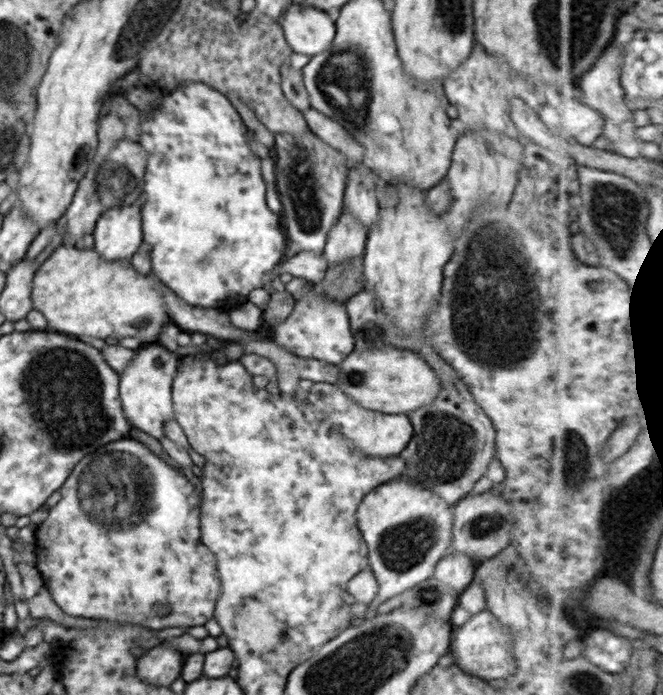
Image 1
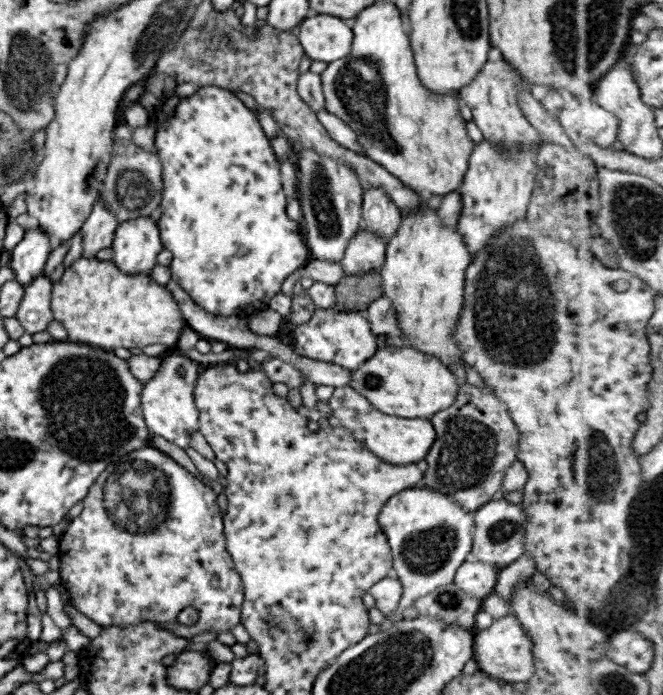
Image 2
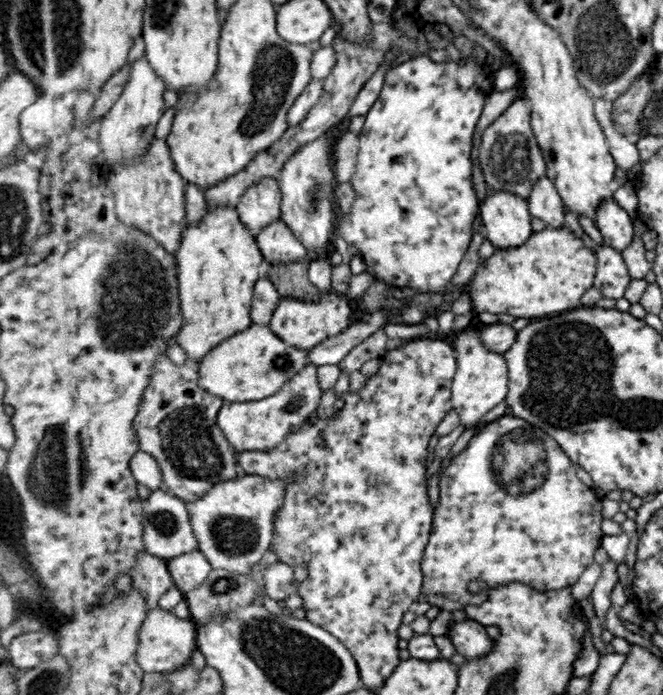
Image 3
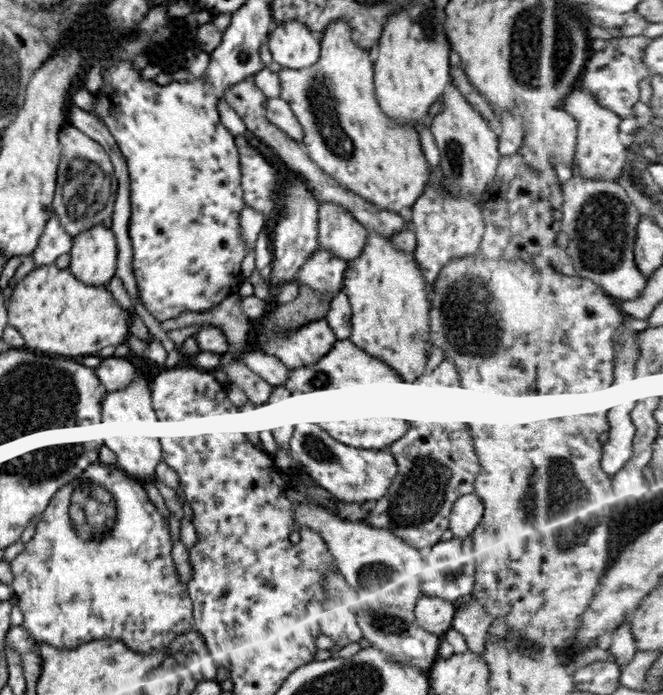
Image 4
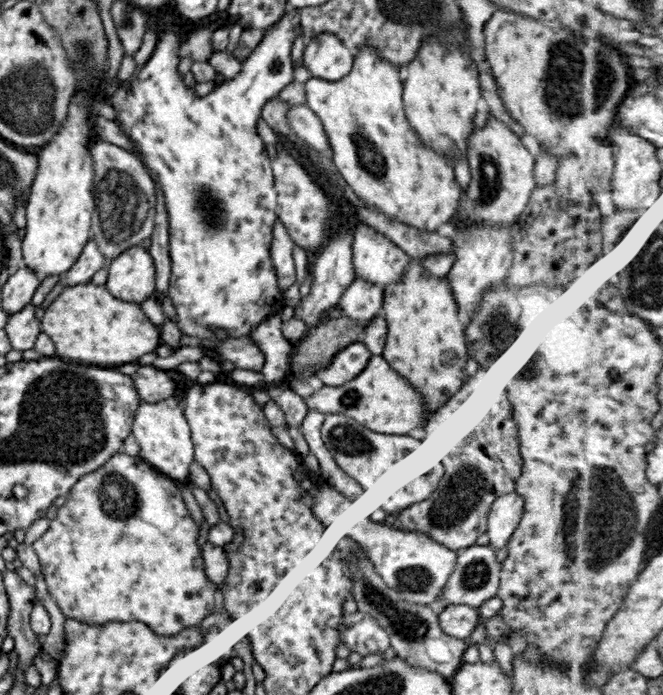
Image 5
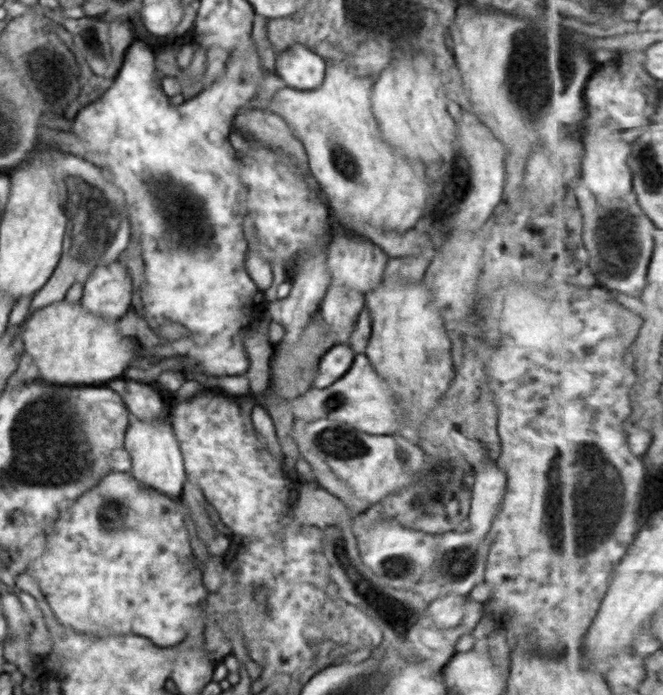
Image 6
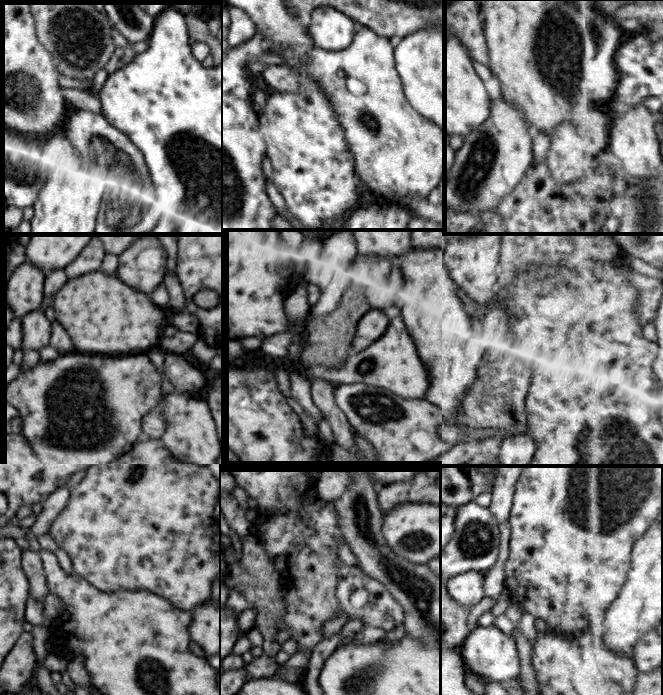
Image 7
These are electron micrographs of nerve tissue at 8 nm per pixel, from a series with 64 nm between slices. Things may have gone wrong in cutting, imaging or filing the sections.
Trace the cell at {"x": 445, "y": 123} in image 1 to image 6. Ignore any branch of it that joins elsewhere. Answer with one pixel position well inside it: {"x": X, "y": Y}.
{"x": 360, "y": 176}

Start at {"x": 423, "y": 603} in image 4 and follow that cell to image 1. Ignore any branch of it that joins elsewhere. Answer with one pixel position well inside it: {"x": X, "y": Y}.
{"x": 456, "y": 570}

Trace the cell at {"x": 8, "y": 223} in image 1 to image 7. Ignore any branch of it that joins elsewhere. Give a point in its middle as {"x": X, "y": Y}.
{"x": 24, "y": 290}

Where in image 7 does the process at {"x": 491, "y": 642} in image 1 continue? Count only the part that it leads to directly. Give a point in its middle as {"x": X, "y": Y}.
{"x": 490, "y": 654}

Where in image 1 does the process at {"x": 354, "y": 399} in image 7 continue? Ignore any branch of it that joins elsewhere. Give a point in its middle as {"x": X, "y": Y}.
{"x": 379, "y": 434}

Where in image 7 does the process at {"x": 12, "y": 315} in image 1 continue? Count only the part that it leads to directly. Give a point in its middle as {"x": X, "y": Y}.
{"x": 36, "y": 326}

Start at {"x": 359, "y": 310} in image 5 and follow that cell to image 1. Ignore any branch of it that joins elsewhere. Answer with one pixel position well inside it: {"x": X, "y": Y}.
{"x": 346, "y": 240}

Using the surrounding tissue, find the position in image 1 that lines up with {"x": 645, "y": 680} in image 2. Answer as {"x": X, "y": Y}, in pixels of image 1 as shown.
{"x": 617, "y": 680}

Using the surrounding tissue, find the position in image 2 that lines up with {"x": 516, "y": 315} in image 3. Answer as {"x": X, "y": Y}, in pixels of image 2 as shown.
{"x": 130, "y": 347}

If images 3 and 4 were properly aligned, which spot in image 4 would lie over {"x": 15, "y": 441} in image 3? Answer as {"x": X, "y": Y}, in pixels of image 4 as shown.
{"x": 597, "y": 470}

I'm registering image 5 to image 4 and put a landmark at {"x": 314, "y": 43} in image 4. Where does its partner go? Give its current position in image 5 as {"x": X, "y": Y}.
{"x": 347, "y": 52}

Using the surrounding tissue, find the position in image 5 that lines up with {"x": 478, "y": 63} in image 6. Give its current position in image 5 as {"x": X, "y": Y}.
{"x": 511, "y": 71}

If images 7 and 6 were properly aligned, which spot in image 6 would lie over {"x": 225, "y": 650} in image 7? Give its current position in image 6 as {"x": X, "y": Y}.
{"x": 203, "y": 678}

